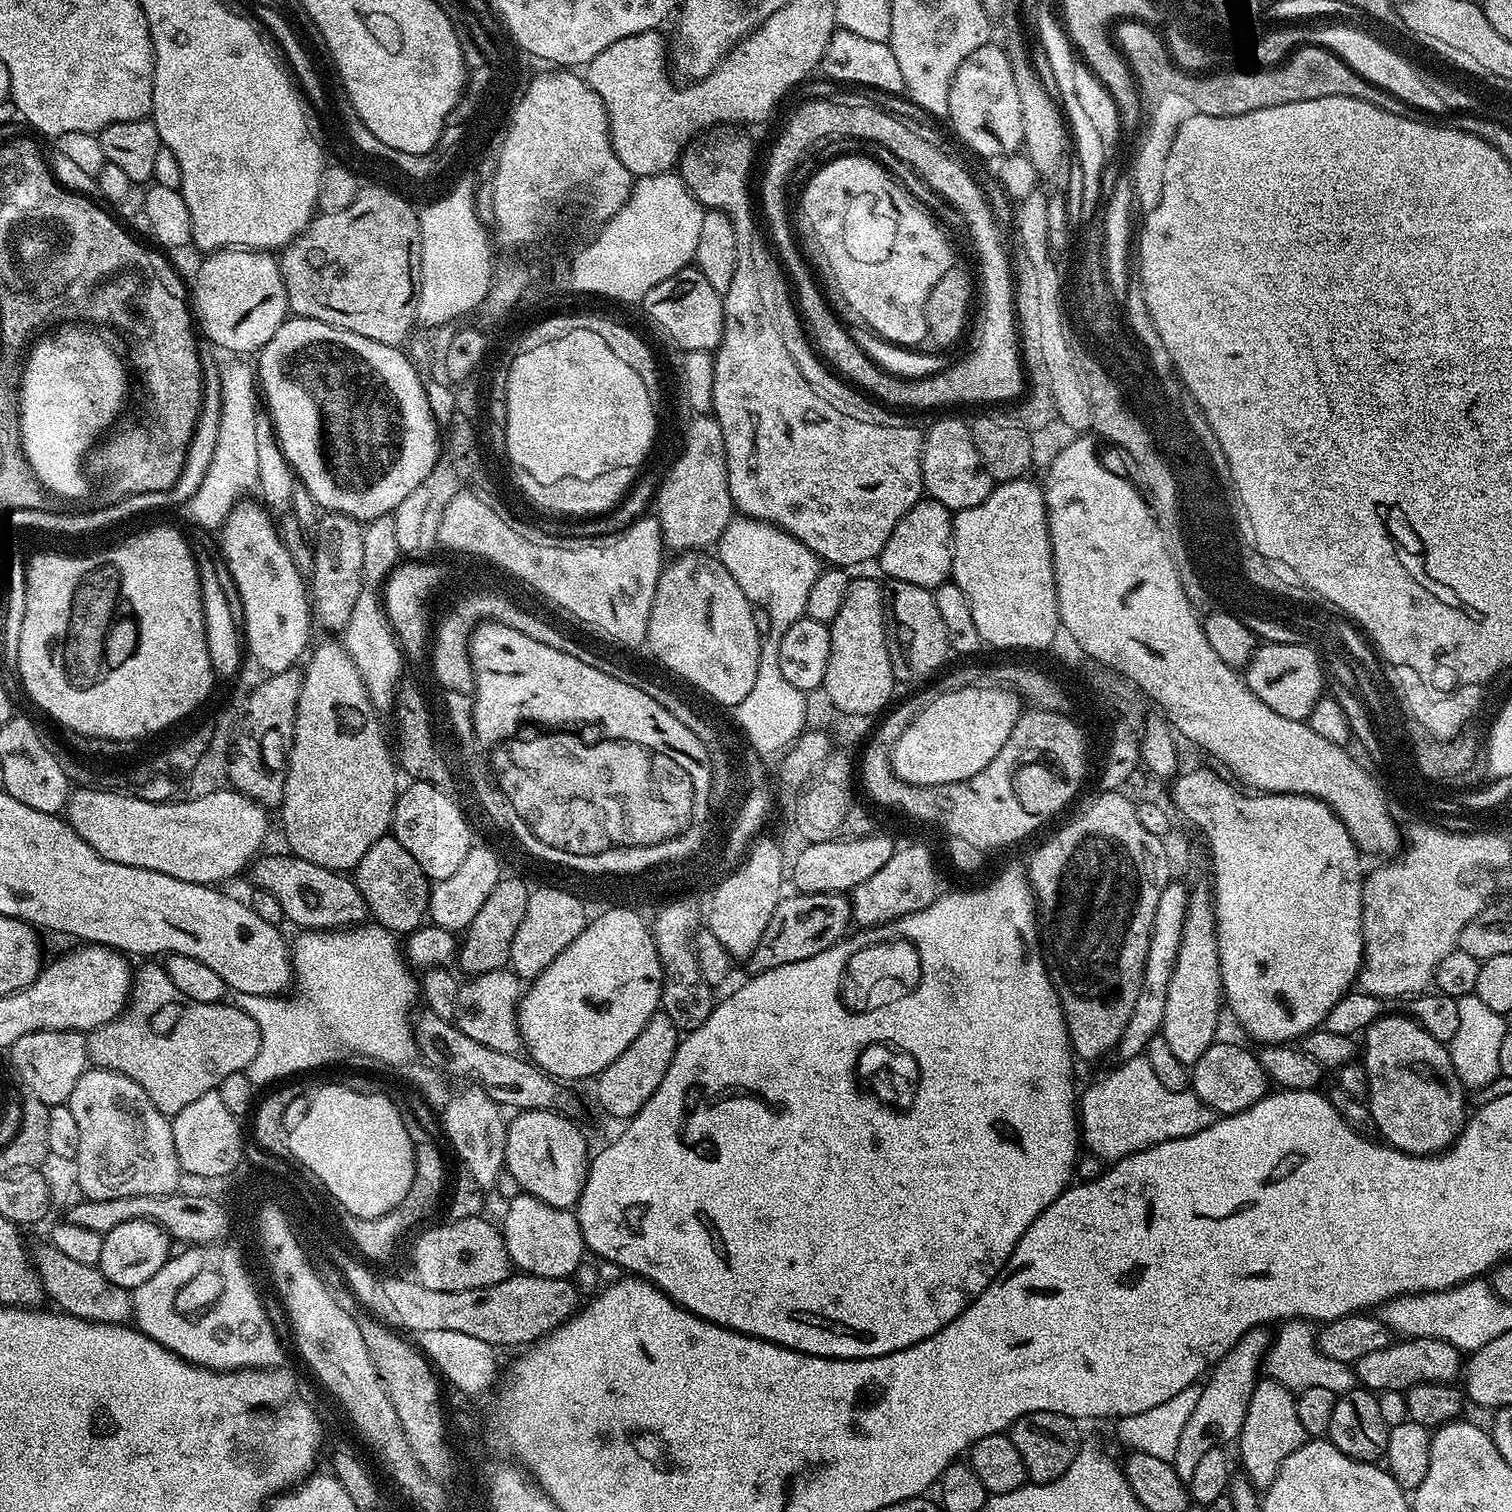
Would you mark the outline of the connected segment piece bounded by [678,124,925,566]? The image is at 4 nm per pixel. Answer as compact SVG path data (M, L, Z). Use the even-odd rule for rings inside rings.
M726 124L723 126L717 126L715 128L709 128L700 133L700 135L694 137L692 141L684 147L684 153L680 156L680 163L678 165L678 175L684 179L686 186L694 194L694 198L700 201L704 205L705 209L715 210L718 212L725 212L730 218L730 222L734 226L736 231L736 241L738 242L738 267L734 270L734 279L730 282L730 290L723 292L724 297L724 333L722 334L722 342L720 347L716 349L714 355L716 361L714 362L714 402L712 403L711 415L716 417L718 426L722 426L722 438L726 442L726 470L728 471L728 485L730 486L730 498L734 505L735 511L743 516L749 516L752 520L767 520L769 524L775 524L777 528L781 528L784 532L789 532L794 538L798 538L798 542L802 542L810 551L816 556L820 557L821 561L828 566L849 566L848 564L864 564L867 560L875 561L879 557L880 552L886 546L886 542L890 538L890 534L894 530L894 526L898 526L898 522L902 519L907 512L913 508L913 506L921 500L925 495L924 491L924 475L922 474L922 458L924 457L924 438L925 433L919 432L916 428L907 428L904 424L884 424L888 422L877 422L872 418L861 418L859 416L851 416L850 414L842 414L841 411L836 410L831 406L830 402L826 402L824 397L815 392L811 388L810 384L806 382L806 379L802 378L802 374L798 372L797 366L794 366L794 360L790 358L789 351L786 350L786 345L782 340L782 334L779 333L779 326L775 325L768 314L766 314L765 307L761 303L761 294L757 289L757 267L754 266L753 261L753 243L756 238L754 231L752 231L752 212L748 209L748 176L744 172L748 172L752 168L752 159L756 156L756 148L752 145L752 136L747 127L737 126L734 124Z

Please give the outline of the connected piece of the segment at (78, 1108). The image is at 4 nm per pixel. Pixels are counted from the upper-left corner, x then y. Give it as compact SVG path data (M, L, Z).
M89 1067L78 1078L70 1098L66 1101L70 1114L78 1121L80 1145L74 1161L76 1180L85 1197L89 1200L109 1200L110 1198L130 1198L131 1196L171 1196L181 1191L182 1173L178 1154L174 1150L174 1134L169 1117L162 1115L158 1106L138 1084L121 1072L111 1072L109 1068Z

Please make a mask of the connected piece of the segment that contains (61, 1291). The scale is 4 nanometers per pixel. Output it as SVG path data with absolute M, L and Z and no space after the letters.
M44 1242L37 1252L35 1249L34 1263L45 1295L56 1303L53 1305L59 1311L99 1324L127 1325L133 1319L131 1291L110 1282L110 1278L106 1278L106 1274L102 1274L97 1265L73 1262L66 1258L66 1254L62 1254L62 1250L53 1248L48 1242Z

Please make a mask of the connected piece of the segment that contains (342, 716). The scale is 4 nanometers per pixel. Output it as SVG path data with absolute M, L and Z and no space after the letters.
M336 638L324 640L316 649L311 649L306 663L302 668L302 679L300 682L300 693L298 694L298 706L296 707L296 725L292 735L292 751L288 753L288 773L284 783L284 802L279 805L280 820L284 823L284 840L288 843L287 851L298 858L306 858L306 862L314 862L314 866L328 868L331 872L351 873L362 862L362 858L383 836L389 835L392 827L392 811L396 805L398 787L396 788L396 774L398 775L398 764L394 759L393 749L388 749L384 741L384 728L380 725L378 709L368 696L366 686L362 682L362 674L358 674L358 666L350 658L350 654L344 649L343 643Z

